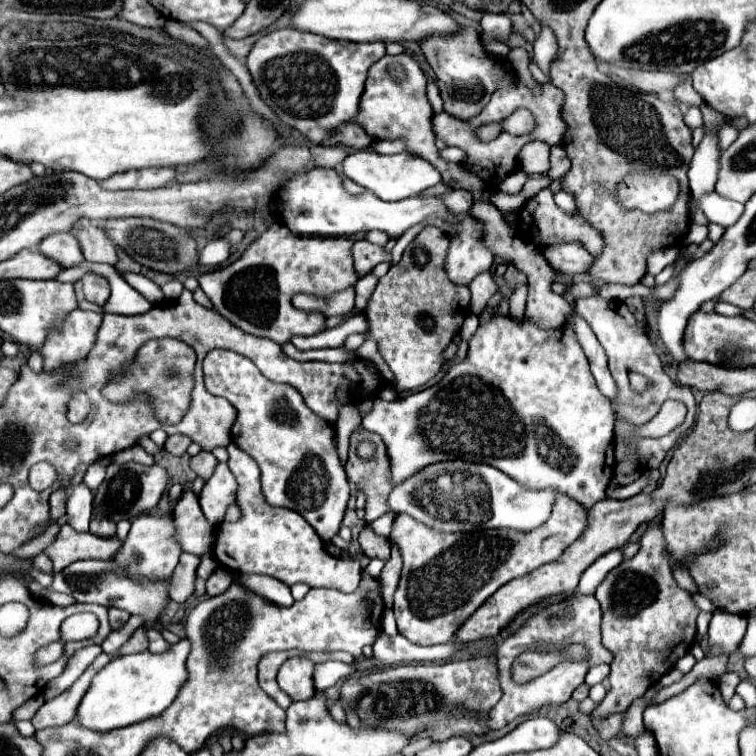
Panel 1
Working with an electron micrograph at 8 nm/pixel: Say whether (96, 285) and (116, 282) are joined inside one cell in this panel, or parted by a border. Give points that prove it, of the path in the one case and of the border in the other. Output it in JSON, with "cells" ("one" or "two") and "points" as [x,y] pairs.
{"cells":"two","points":[[80,281],[89,272],[95,272],[108,279],[111,295],[108,302],[103,306]]}

